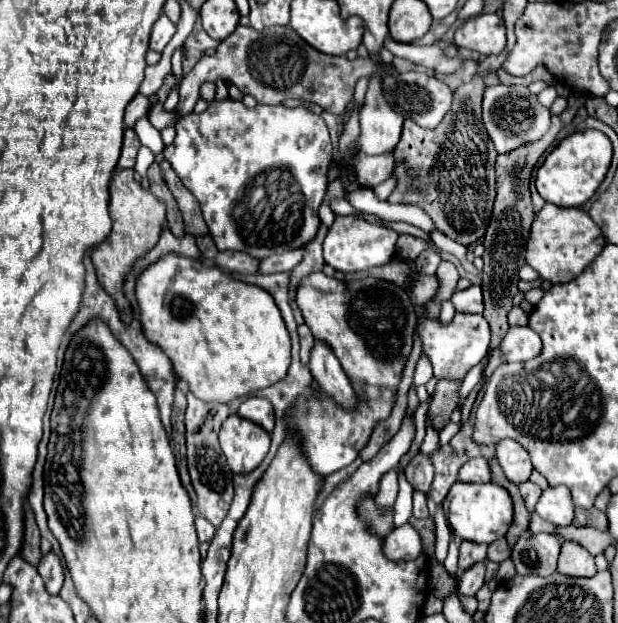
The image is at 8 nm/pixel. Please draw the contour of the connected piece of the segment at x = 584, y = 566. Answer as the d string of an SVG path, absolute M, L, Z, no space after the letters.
M565 541L561 545L561 555L559 555L559 573L571 575L571 577L593 577L595 575L595 563L593 557L587 553L577 543Z

